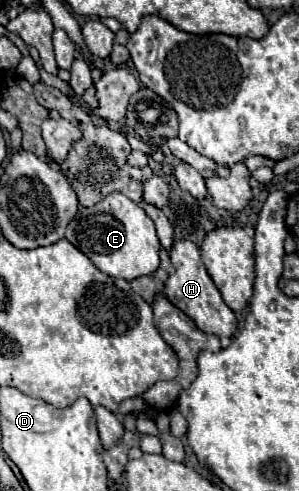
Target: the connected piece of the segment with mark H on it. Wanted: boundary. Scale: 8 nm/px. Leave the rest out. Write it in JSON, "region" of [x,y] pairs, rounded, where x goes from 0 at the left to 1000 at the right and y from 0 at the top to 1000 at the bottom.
{"region":[[[605,487],[605,491],[585,491],[572,511],[572,532],[579,532],[579,544],[585,544],[585,556],[559,568],[552,576],[552,589],[545,589],[545,601],[592,625],[605,629],[652,662],[659,670],[672,670],[679,678],[712,678],[726,682],[732,690],[773,690],[779,678],[793,674],[793,650],[786,650],[786,637],[753,625],[753,662],[746,662],[746,605],[732,597],[732,589],[719,585],[712,568],[699,564],[679,532],[672,532],[672,515],[666,515],[666,503],[645,495],[645,491],[625,491],[625,487]]]}

